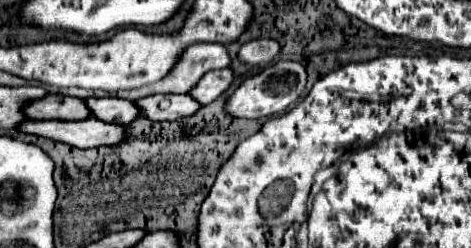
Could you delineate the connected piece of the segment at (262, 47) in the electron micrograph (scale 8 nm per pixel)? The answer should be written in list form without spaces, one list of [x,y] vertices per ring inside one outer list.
[[[258,39],[250,41],[240,47],[240,61],[250,63],[250,65],[262,65],[262,63],[272,63],[280,55],[280,45],[274,39]]]

